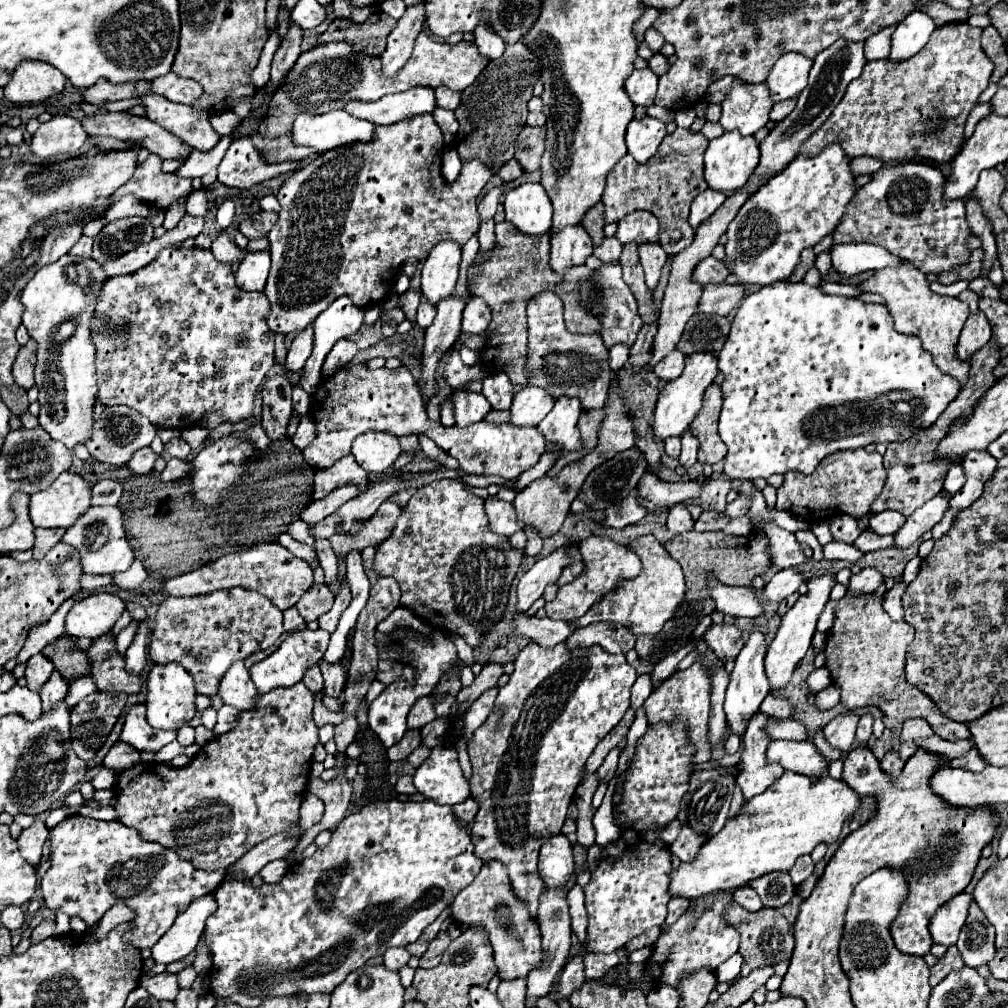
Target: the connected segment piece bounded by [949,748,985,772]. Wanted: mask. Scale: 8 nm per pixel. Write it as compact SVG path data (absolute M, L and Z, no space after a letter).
M973 748L971 752L967 752L965 756L949 760L949 766L951 766L951 768L964 768L971 772L981 772L981 770L985 768L985 760L979 756L977 749Z

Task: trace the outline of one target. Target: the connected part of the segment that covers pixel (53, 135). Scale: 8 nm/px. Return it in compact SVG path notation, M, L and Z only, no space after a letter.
M57 114L49 122L41 124L33 136L31 150L37 158L45 160L57 154L75 154L87 142L87 132L81 120L69 114Z

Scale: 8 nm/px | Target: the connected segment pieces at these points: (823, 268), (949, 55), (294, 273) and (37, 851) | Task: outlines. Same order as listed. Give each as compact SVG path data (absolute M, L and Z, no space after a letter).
M825 250L825 252L822 252L821 254L819 254L819 256L816 256L815 267L821 273L822 284L825 284L829 281L827 278L827 274L831 265L832 265L832 262L831 262L831 255L829 250Z
M953 22L935 28L927 46L909 58L907 62L891 62L889 59L867 62L863 74L853 80L841 100L833 110L829 120L815 132L807 144L803 144L801 154L815 156L833 140L841 140L847 156L873 156L883 162L911 162L911 160L933 160L949 162L963 146L963 128L969 112L977 104L979 94L989 86L993 72L991 60L981 48L981 28L973 28L967 22Z
M421 114L421 116L413 116L409 120L391 124L391 126L379 126L375 130L375 140L371 140L369 144L349 144L343 148L335 148L329 150L321 156L317 156L311 164L307 164L305 168L297 170L289 180L285 180L285 184L281 186L277 200L281 202L283 210L279 212L279 222L273 226L273 230L269 232L269 242L271 242L271 272L267 278L267 286L265 286L265 296L269 298L271 304L271 312L267 316L267 324L271 328L271 332L275 334L289 334L289 332L299 332L303 328L307 328L307 324L311 324L333 300L337 300L339 296L347 294L351 296L351 300L359 306L379 306L383 302L383 298L389 296L389 292L393 290L397 276L401 272L401 266L407 258L415 256L421 258L423 254L429 254L433 250L435 244L439 244L441 240L457 240L461 246L479 230L479 214L477 214L477 196L481 192L481 188L487 184L487 180L491 178L489 168L485 168L483 164L479 164L479 160L471 160L467 164L463 164L459 182L455 184L447 184L445 178L441 176L441 156L443 156L443 134L441 128L437 126L437 122L433 120L431 114Z
M35 820L31 828L21 832L21 836L17 840L19 852L31 866L37 866L41 862L41 852L43 852L43 844L47 840L47 834L49 834L49 830L41 820Z

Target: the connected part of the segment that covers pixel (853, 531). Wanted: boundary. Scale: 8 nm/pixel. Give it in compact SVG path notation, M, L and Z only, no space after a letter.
M839 514L835 518L829 520L829 528L831 528L831 534L835 540L841 540L841 542L855 542L857 536L861 534L861 528L859 528L859 522L847 514Z

